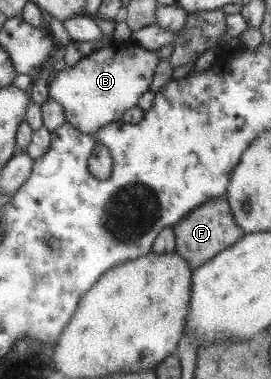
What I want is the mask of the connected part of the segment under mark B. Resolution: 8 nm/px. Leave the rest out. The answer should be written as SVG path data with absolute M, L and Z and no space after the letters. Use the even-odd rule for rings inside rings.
M117 39L96 51L91 49L88 55L82 56L79 62L70 67L58 66L47 81L47 97L63 108L64 122L79 132L95 134L106 124L114 120L121 120L126 110L137 105L139 96L149 90L158 60L155 51L139 48L133 40Z

